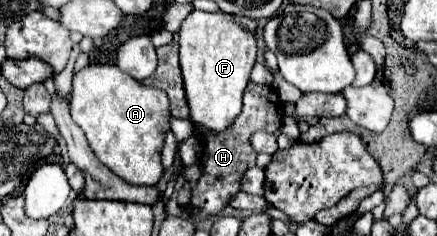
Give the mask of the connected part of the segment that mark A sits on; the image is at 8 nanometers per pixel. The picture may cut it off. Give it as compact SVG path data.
M87 64L73 74L71 116L83 128L99 162L129 184L155 186L163 176L161 148L171 130L167 92L131 78L117 64Z

